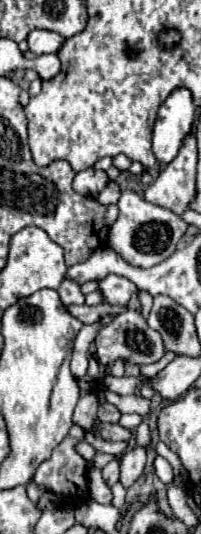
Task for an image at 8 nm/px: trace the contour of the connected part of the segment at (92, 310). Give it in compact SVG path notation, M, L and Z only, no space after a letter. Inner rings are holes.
M101 301L99 305L69 305L69 311L83 323L93 323L99 321L105 315L119 315L123 311L127 311L127 307L119 307L119 305L111 305L107 301Z

